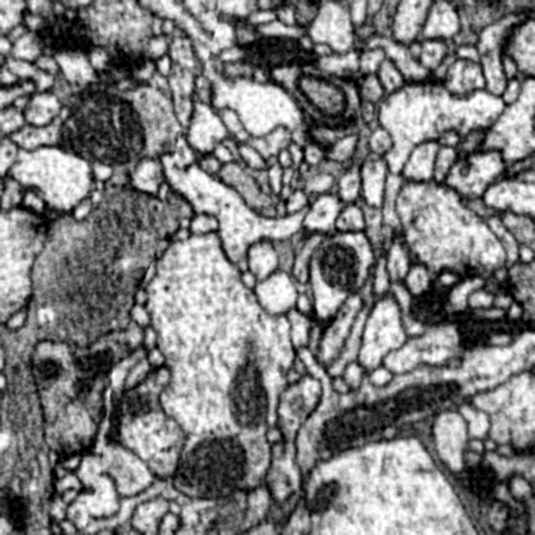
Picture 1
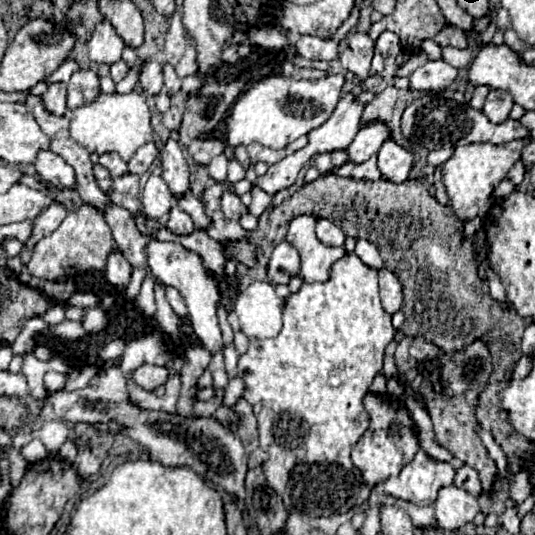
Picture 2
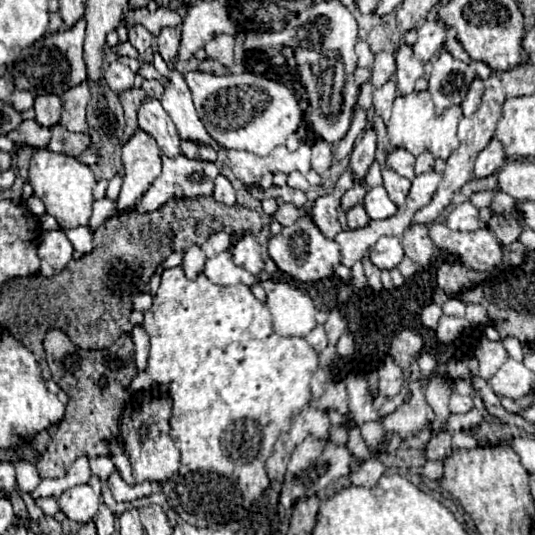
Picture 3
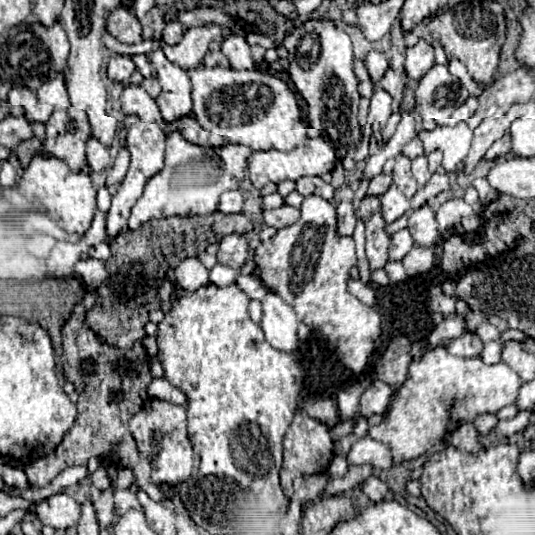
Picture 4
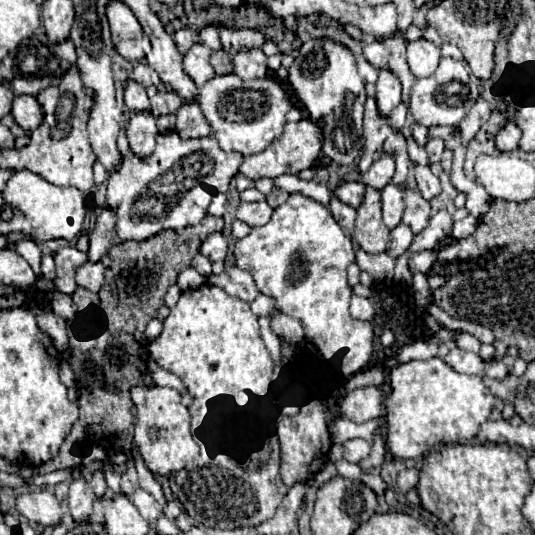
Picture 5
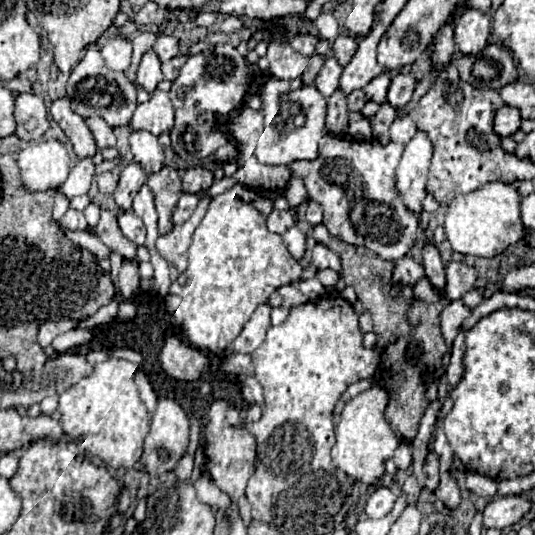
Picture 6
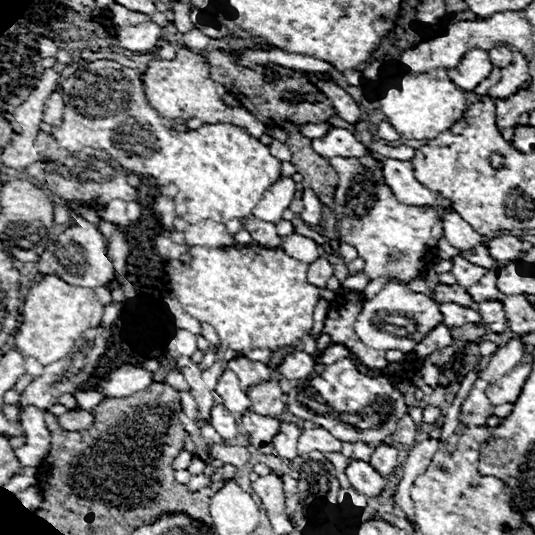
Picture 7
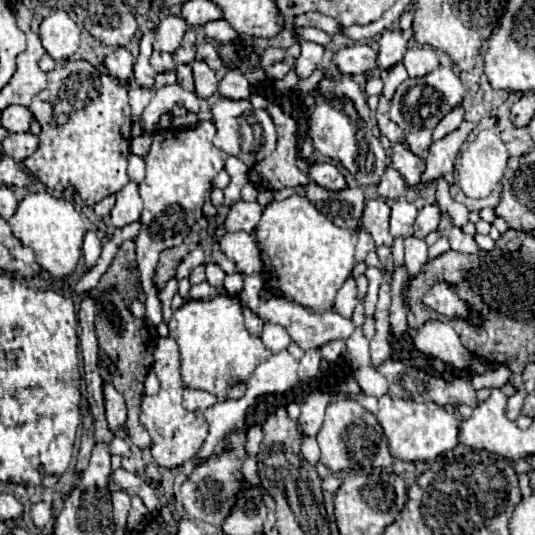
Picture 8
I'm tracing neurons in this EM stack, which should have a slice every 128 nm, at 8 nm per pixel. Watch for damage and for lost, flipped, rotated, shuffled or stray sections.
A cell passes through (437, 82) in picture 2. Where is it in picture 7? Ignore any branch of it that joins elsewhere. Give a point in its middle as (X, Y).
(465, 273)

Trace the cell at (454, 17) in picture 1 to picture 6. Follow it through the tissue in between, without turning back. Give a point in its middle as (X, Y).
(117, 52)

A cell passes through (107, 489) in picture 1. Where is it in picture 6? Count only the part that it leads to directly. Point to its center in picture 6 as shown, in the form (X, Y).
(501, 514)

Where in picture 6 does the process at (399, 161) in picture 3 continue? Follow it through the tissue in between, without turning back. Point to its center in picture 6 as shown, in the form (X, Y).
(106, 184)

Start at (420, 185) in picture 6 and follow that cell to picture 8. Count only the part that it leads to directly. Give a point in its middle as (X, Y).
(129, 207)

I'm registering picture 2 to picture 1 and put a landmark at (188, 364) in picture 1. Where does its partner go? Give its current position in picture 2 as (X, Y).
(350, 381)

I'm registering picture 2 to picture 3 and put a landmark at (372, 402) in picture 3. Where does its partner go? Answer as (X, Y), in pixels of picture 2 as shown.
(173, 403)

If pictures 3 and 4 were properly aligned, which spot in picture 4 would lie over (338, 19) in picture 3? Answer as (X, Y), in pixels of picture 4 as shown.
(333, 21)

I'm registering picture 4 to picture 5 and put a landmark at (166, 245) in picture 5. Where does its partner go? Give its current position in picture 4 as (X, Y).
(174, 246)

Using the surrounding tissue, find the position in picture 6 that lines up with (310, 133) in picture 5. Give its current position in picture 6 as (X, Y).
(229, 126)

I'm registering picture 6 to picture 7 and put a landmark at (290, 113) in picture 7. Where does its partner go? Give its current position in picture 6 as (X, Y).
(400, 333)

